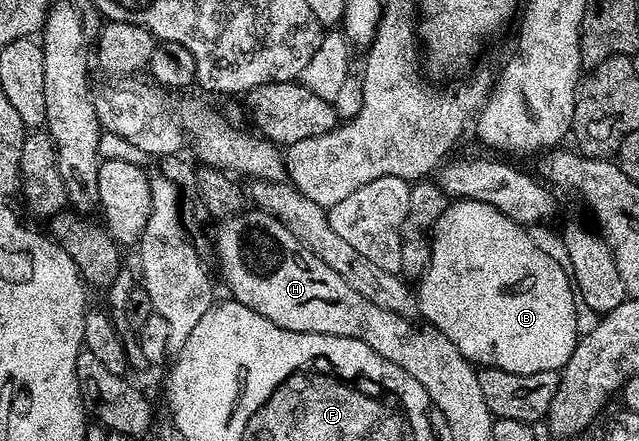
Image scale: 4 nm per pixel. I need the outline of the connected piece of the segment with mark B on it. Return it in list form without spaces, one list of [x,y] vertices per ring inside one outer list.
[[[468,198],[447,205],[429,232],[431,259],[417,282],[418,313],[423,313],[422,321],[428,327],[453,340],[457,352],[476,367],[496,366],[518,374],[561,371],[580,340],[573,279],[568,269],[537,248],[531,234],[528,227],[518,226],[497,208]]]

